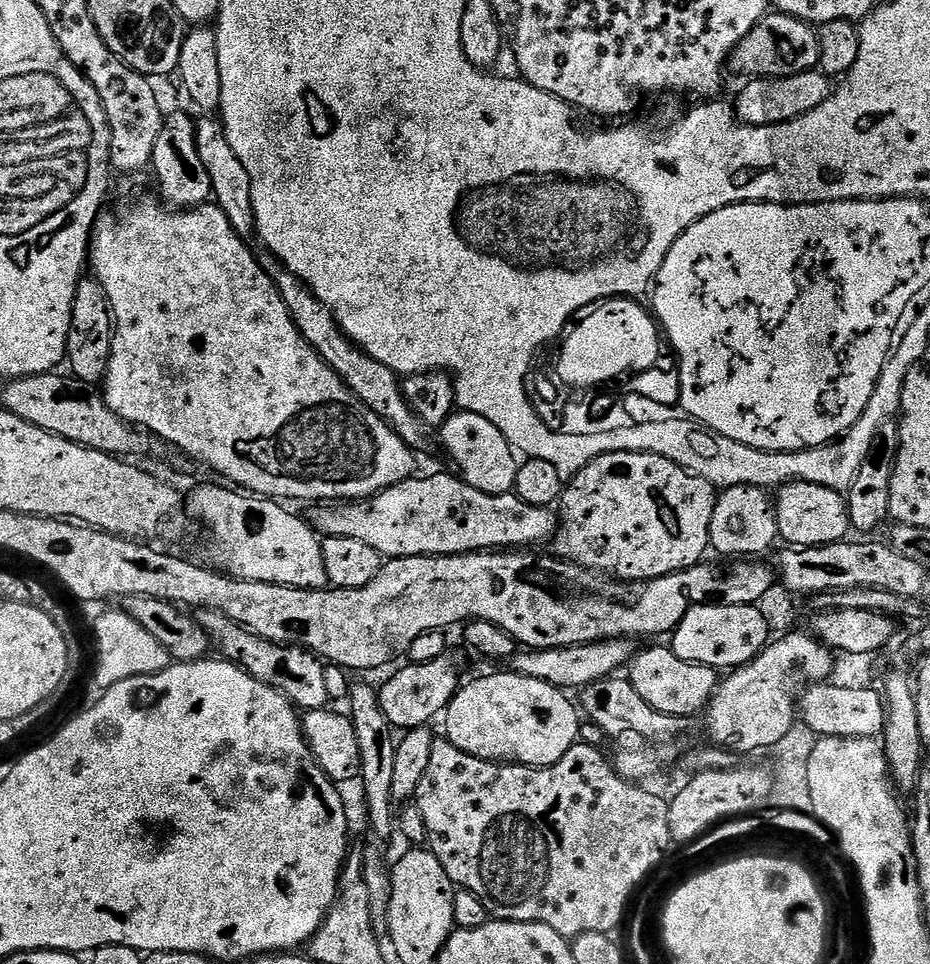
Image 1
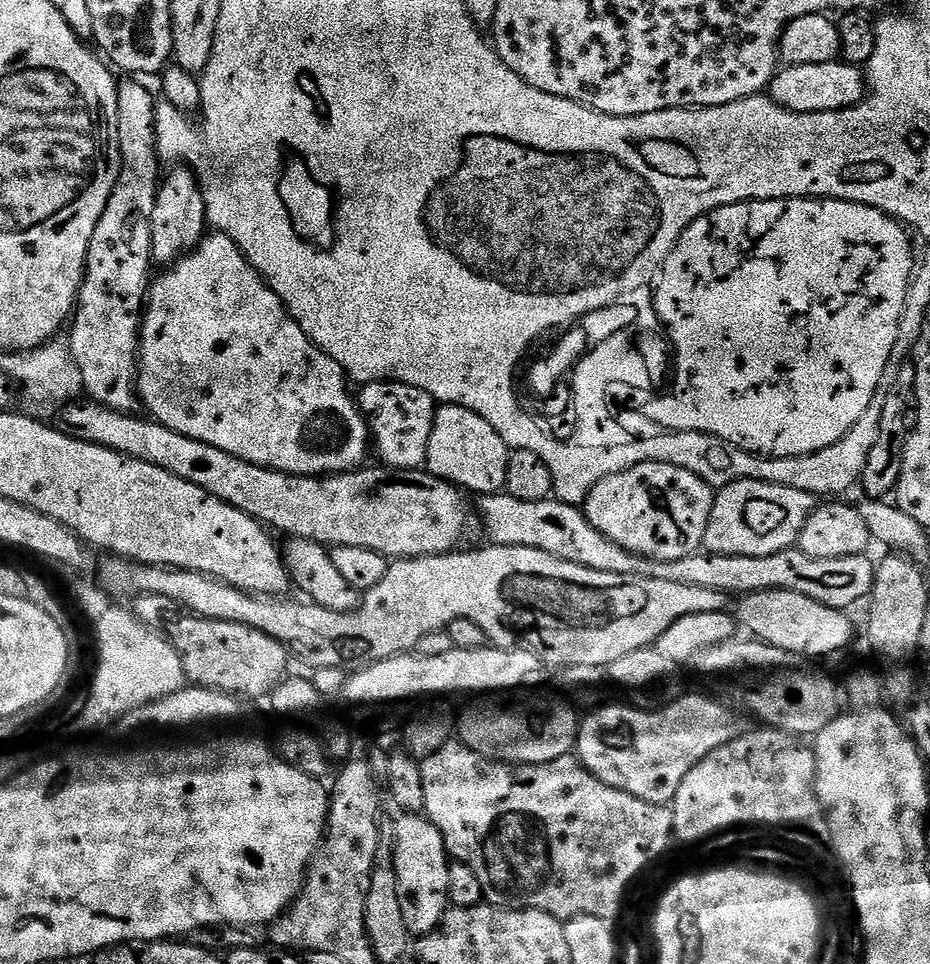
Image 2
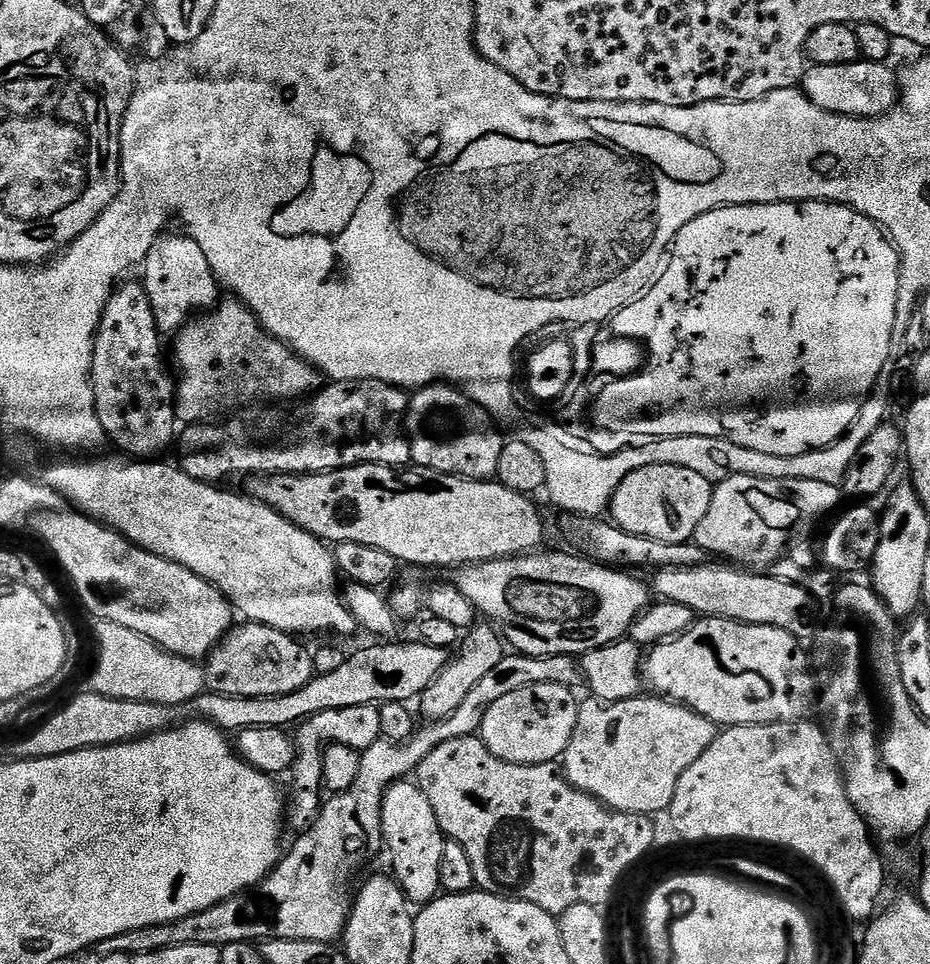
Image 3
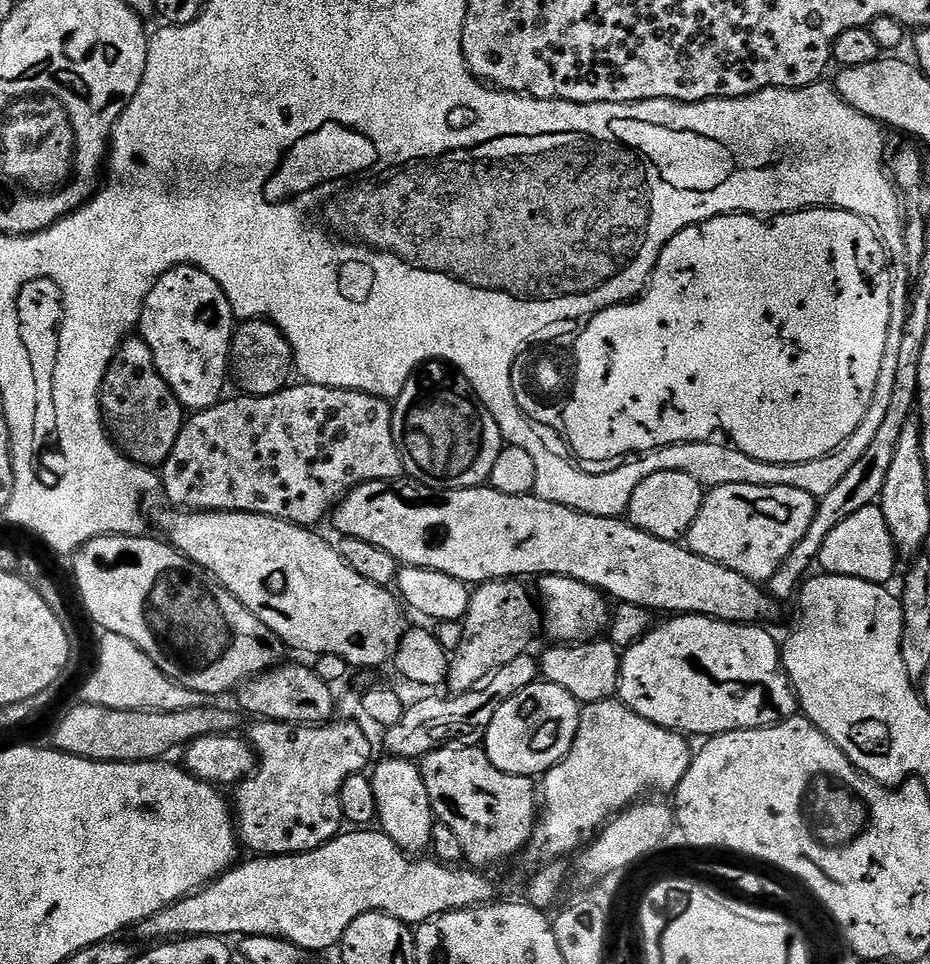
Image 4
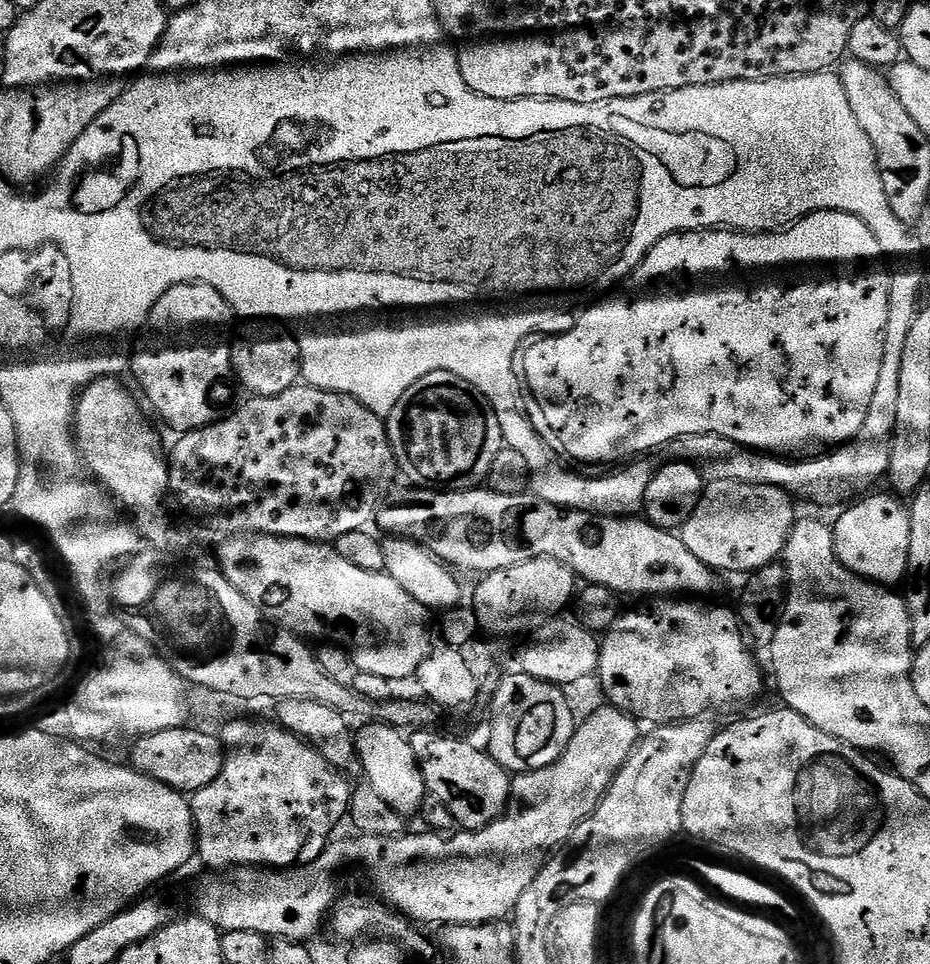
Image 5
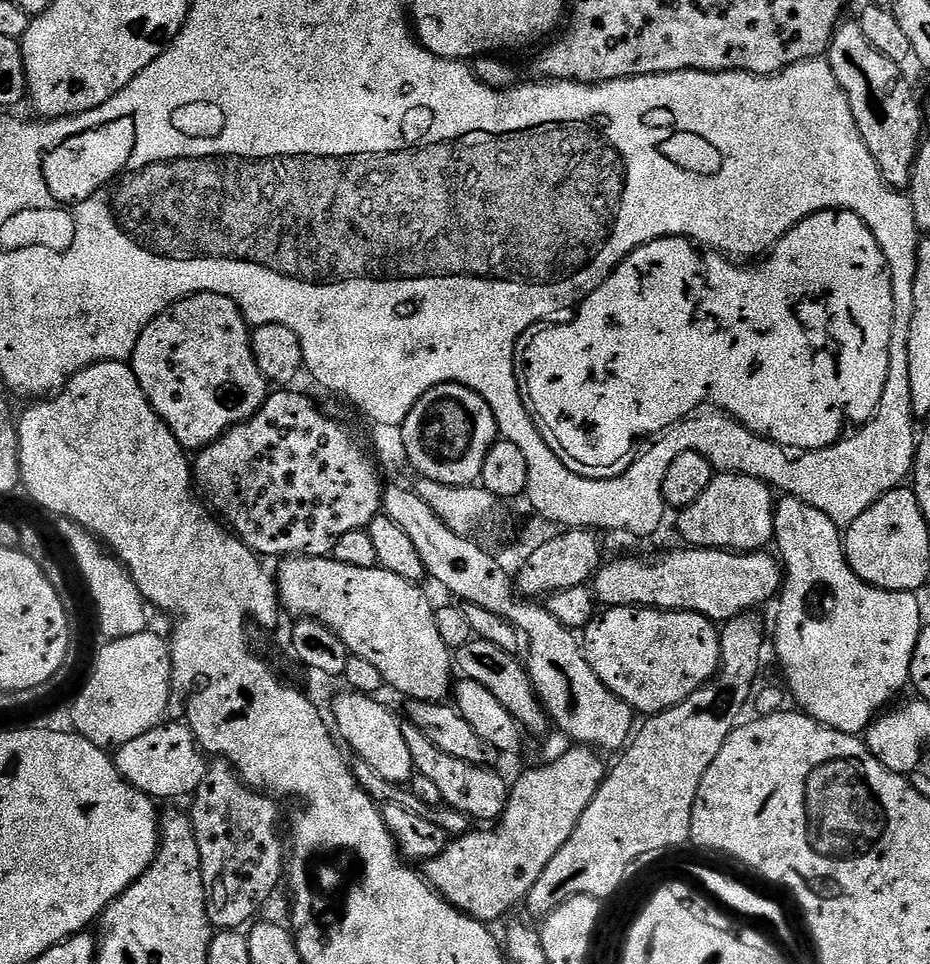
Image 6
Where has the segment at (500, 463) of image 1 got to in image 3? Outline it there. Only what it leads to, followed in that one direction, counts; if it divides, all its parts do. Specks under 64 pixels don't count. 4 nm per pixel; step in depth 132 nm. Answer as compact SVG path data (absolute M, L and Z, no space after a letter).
M443 382L415 389L408 401L408 414L404 417L404 431L412 451L412 464L420 470L442 476L461 476L463 480L492 480L495 477L498 458L502 458L502 450L506 443L505 437L500 437L499 430L501 431L492 417L478 407L469 396Z

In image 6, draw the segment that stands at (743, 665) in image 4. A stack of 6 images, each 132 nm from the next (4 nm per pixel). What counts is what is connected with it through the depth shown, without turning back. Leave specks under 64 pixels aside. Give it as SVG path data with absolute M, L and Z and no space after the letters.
M622 606L621 608L605 607L599 614L593 616L592 621L582 629L582 647L590 670L594 670L594 674L598 674L600 681L615 696L622 698L622 702L629 704L633 713L640 714L640 712L644 712L645 717L657 716L658 713L665 712L667 708L678 707L683 700L690 698L690 694L694 694L701 686L708 683L716 675L720 666L720 634L717 625L706 619L705 616L699 616L693 612L665 612L663 608L631 608L630 606Z

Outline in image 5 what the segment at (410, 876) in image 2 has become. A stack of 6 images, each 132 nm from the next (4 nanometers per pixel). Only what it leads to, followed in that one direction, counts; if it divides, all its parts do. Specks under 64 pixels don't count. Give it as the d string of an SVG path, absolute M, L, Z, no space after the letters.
M368 722L363 728L364 733L361 736L359 733L356 740L363 779L400 816L415 817L424 806L428 788L422 778L420 763L414 758L411 739L403 731L392 728L388 724Z

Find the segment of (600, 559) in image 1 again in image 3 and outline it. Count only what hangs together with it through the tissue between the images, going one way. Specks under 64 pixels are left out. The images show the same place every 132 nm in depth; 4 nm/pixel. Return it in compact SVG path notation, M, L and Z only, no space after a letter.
M651 464L634 470L614 490L610 505L610 520L617 528L642 538L654 538L658 542L687 544L695 537L698 522L706 510L710 510L713 481L694 474L694 470L682 470L682 466Z

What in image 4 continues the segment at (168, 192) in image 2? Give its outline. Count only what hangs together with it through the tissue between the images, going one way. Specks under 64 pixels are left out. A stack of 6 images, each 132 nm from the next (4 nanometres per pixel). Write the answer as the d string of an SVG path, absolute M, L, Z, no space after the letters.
M179 264L158 278L158 282L150 290L144 308L140 312L138 336L150 346L150 354L154 354L154 362L166 378L166 382L180 399L180 403L188 410L213 408L221 403L225 395L224 383L230 380L230 357L232 354L232 333L234 317L232 307L218 282L210 278L193 264Z

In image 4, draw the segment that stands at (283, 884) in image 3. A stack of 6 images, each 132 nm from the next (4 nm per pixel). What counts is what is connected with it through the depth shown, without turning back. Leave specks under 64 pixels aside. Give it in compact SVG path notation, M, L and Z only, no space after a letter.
M525 654L518 658L506 662L506 666L502 666L497 672L492 673L488 679L477 684L469 692L461 692L459 694L449 695L449 700L443 700L440 696L432 696L436 694L428 694L425 700L416 700L407 705L402 714L402 718L398 718L398 722L394 722L394 726L390 726L383 733L384 744L389 748L391 755L396 758L415 761L422 758L428 752L432 752L435 748L445 746L476 746L481 743L482 737L487 732L490 722L496 713L496 707L502 702L506 702L510 698L514 698L514 694L518 694L518 690L526 690L526 686L537 683L538 680L538 660L535 655Z

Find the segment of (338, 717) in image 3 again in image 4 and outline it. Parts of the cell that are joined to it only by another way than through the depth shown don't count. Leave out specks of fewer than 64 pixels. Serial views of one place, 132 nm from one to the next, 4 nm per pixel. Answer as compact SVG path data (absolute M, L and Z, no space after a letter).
M257 719L249 726L246 739L253 747L258 763L255 772L244 777L234 788L234 792L240 795L236 804L234 800L234 824L238 829L239 843L243 847L245 844L252 851L249 853L261 856L292 856L296 852L321 848L327 840L333 840L340 835L346 824L340 801L342 786L346 778L361 775L373 760L372 744L368 741L367 734L356 724L336 723L309 726Z

